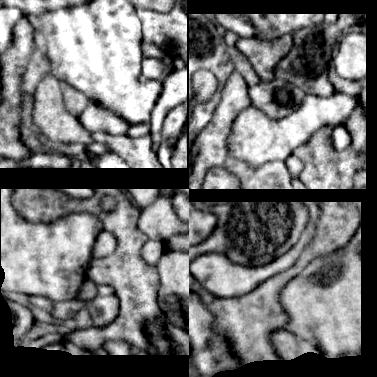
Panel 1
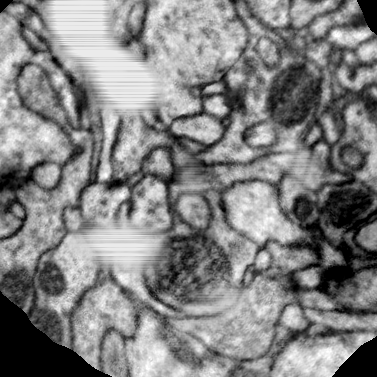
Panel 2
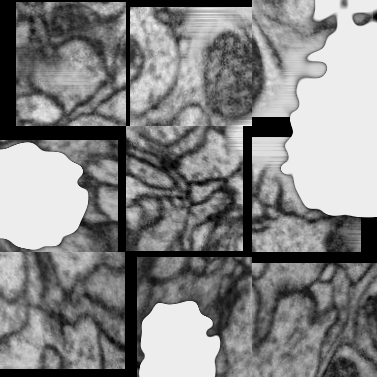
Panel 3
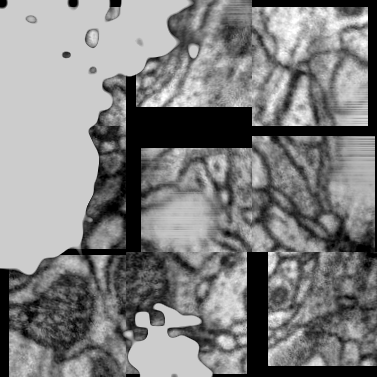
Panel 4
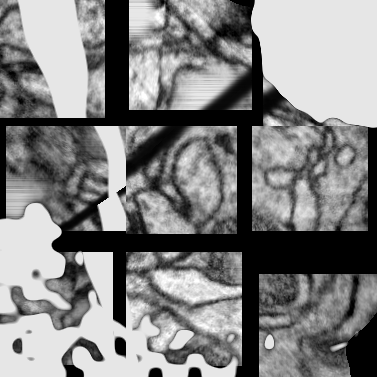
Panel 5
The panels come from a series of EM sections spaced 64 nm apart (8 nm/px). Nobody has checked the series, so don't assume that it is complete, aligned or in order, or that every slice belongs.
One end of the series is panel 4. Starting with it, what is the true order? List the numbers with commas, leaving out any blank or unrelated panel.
4, 5, 3, 1, 2

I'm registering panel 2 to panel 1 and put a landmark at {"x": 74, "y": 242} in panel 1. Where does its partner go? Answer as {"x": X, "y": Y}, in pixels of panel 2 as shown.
{"x": 32, "y": 147}

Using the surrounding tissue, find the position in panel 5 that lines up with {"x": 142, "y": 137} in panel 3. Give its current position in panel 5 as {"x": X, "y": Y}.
{"x": 177, "y": 154}

